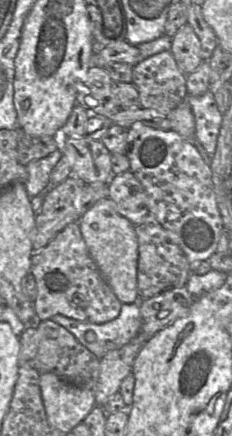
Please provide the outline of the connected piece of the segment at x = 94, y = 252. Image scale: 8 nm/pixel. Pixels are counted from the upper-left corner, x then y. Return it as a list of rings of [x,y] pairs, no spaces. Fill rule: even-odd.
[[[110,198],[99,200],[80,217],[77,223],[91,257],[120,302],[124,304],[138,303],[139,244],[135,225],[117,211],[116,204]]]

